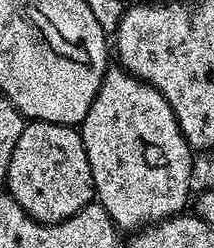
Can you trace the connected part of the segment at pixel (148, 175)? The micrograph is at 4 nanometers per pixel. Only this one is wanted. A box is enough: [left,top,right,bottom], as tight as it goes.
[80,68,195,232]

